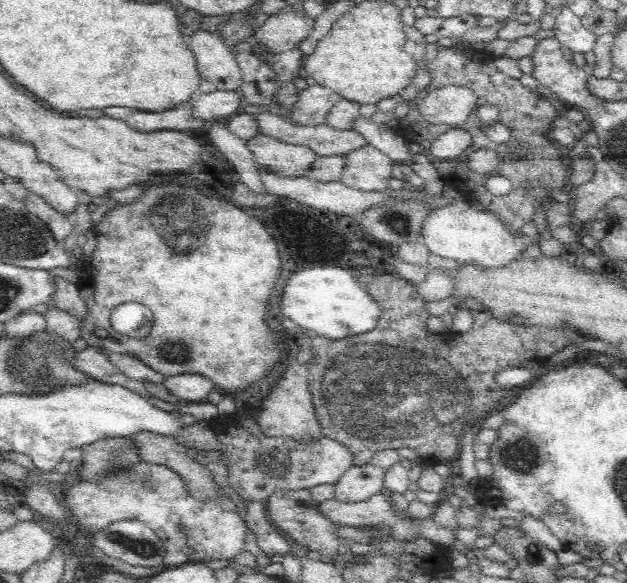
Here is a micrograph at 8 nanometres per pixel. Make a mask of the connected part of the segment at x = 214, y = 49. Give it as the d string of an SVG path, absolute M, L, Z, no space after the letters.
M197 28L187 30L186 41L195 54L200 76L219 90L235 91L242 85L242 73L235 54L217 34Z

